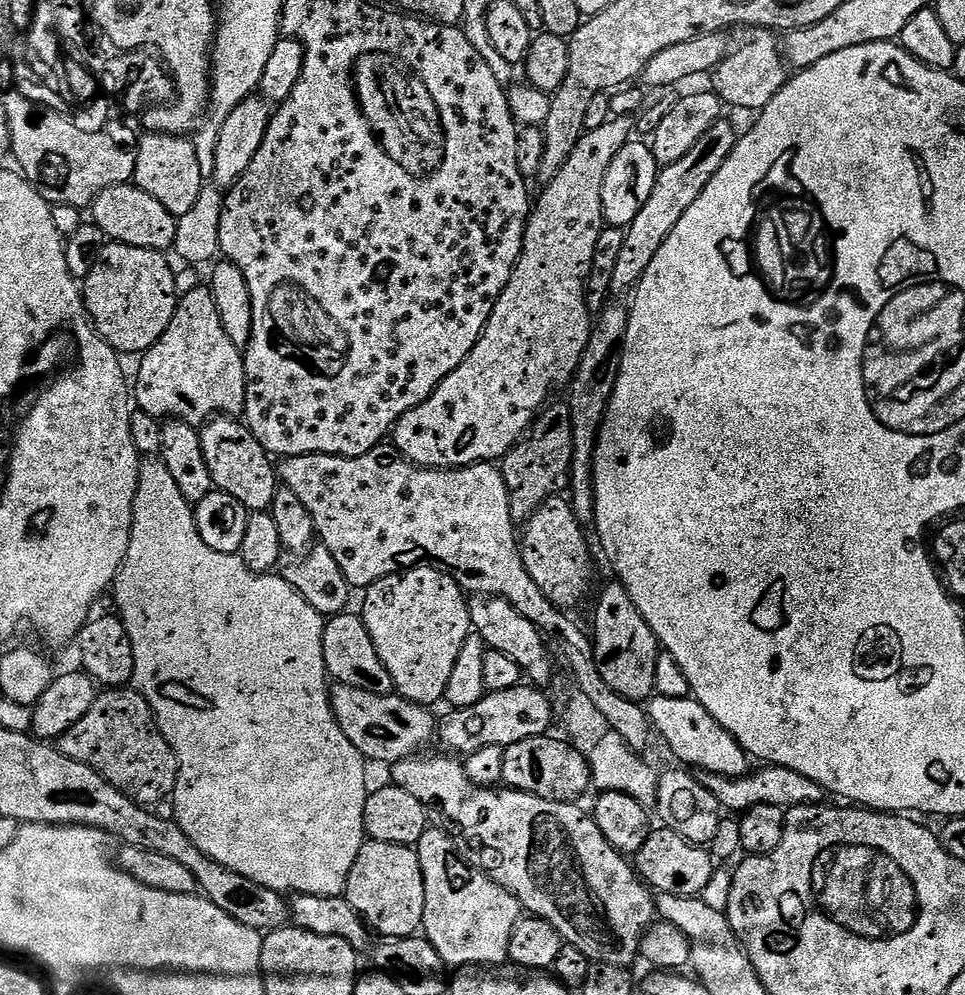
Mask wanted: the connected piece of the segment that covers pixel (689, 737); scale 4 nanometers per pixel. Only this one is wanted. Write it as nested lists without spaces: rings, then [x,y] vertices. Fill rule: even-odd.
[[[653,695],[647,701],[646,711],[661,741],[684,763],[681,765],[726,778],[749,775],[750,757],[744,747],[695,698],[683,700]]]

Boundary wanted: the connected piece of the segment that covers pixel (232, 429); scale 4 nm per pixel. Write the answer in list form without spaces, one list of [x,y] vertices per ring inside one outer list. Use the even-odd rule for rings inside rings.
[[[218,416],[203,425],[202,454],[210,466],[210,478],[219,491],[230,494],[248,508],[249,513],[267,512],[274,502],[278,487],[278,472],[273,457],[254,438],[247,424],[231,416]]]

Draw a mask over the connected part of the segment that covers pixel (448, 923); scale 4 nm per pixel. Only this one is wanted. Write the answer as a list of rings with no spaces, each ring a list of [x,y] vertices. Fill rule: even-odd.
[[[429,826],[426,834],[422,834],[422,838],[414,847],[418,854],[418,862],[422,866],[422,878],[426,890],[422,932],[432,943],[432,949],[440,956],[441,965],[453,964],[453,969],[459,970],[469,966],[481,966],[480,964],[500,966],[500,963],[505,963],[510,950],[510,934],[522,918],[520,903],[489,876],[477,875],[472,865],[461,858],[455,840],[442,829]]]

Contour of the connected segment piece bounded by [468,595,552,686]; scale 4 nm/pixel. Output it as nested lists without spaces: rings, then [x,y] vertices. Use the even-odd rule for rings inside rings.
[[[473,595],[468,601],[468,613],[472,623],[472,631],[483,638],[491,651],[498,654],[506,654],[506,658],[514,658],[518,662],[521,673],[528,676],[533,685],[545,686],[552,680],[552,660],[548,657],[549,645],[546,637],[539,628],[530,622],[530,618],[522,618],[518,610],[508,600],[501,596],[478,596]]]

